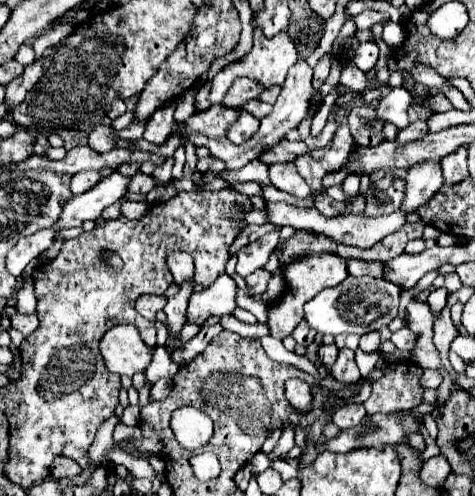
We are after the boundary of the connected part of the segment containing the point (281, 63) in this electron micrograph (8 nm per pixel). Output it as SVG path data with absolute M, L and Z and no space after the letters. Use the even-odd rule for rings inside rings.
M259 26L253 30L253 48L243 58L243 64L229 64L221 72L247 76L261 80L267 88L271 84L283 84L289 66L297 60L297 42L285 30L273 38L267 38Z

